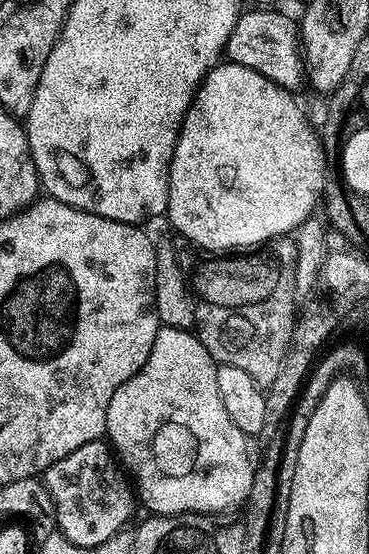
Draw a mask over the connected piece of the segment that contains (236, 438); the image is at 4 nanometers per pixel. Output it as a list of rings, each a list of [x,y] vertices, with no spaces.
[[[162,326],[155,336],[155,344],[151,344],[147,364],[143,364],[143,368],[111,396],[111,404],[107,404],[108,441],[122,467],[131,475],[140,505],[142,502],[150,515],[218,516],[224,510],[233,510],[236,506],[238,509],[251,492],[255,462],[252,457],[249,459],[247,435],[235,428],[231,416],[227,416],[227,408],[223,408],[217,368],[218,363],[193,330]]]

